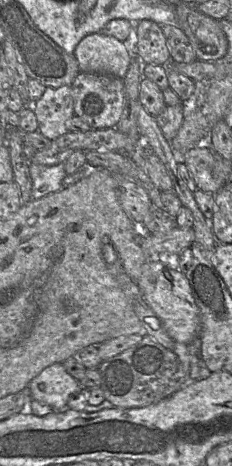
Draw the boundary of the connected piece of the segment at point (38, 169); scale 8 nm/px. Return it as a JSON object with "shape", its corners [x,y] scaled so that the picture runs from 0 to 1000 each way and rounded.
{"shape":[[[280,348],[228,356],[129,350],[138,427],[168,427],[272,403]]]}

